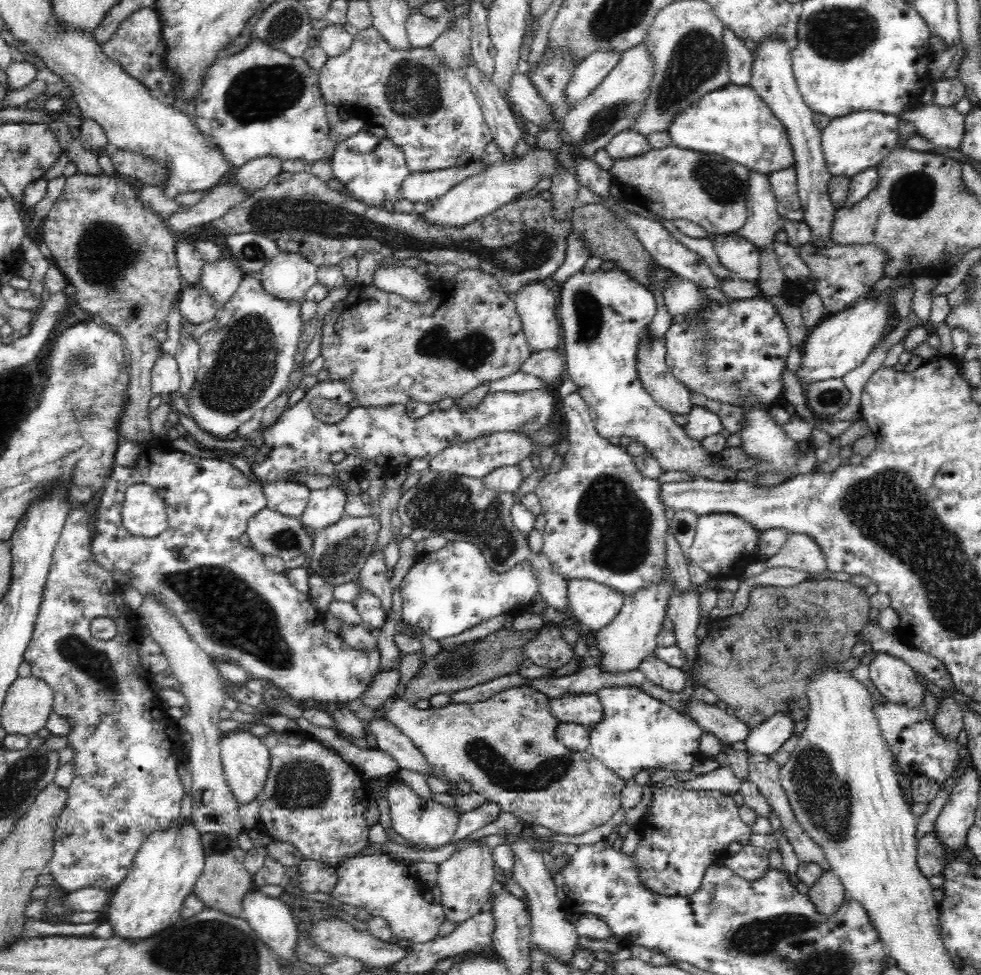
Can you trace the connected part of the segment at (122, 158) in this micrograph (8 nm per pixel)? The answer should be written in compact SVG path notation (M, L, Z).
M110 149L109 155L116 172L136 178L136 180L140 180L144 184L158 185L163 183L163 178L167 176L167 168L152 163L152 160L140 155L140 152Z

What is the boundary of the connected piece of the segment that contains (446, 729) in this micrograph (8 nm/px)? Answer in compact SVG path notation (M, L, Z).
M518 686L515 688L509 688L501 692L496 692L493 696L488 696L486 700L480 700L473 704L458 703L448 704L445 707L440 708L428 708L428 709L416 709L412 705L411 701L400 700L395 696L390 697L383 704L380 704L380 710L384 710L386 713L386 720L393 722L420 750L421 754L425 756L425 760L433 772L439 772L440 775L453 780L454 782L461 782L466 780L472 784L472 790L482 794L486 801L496 802L500 804L501 810L504 812L512 812L514 816L521 818L521 821L525 826L544 826L544 828L550 828L552 832L558 834L566 834L566 836L580 836L596 826L602 826L612 818L613 814L621 808L621 792L624 785L627 783L624 779L620 779L620 776L613 773L596 757L592 756L592 753L588 751L576 752L572 749L566 748L562 742L557 739L556 729L561 723L551 711L551 707L548 707L548 700L550 697L545 696L544 693L538 692L530 688L529 686Z

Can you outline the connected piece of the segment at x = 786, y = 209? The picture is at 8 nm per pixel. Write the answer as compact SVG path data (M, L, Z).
M792 162L788 168L767 175L774 191L777 211L784 219L804 221L804 209L797 191L797 170Z

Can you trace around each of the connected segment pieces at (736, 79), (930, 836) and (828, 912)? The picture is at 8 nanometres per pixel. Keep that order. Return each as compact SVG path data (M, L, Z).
M724 29L724 51L729 67L728 79L735 85L749 85L753 64L753 52L748 50L743 39Z
M934 831L927 833L917 842L916 846L916 864L927 879L933 876L939 876L942 868L948 865L948 857L944 849L938 843L938 837Z
M833 871L823 872L822 878L809 888L808 893L817 912L825 917L831 917L847 897L843 885Z

